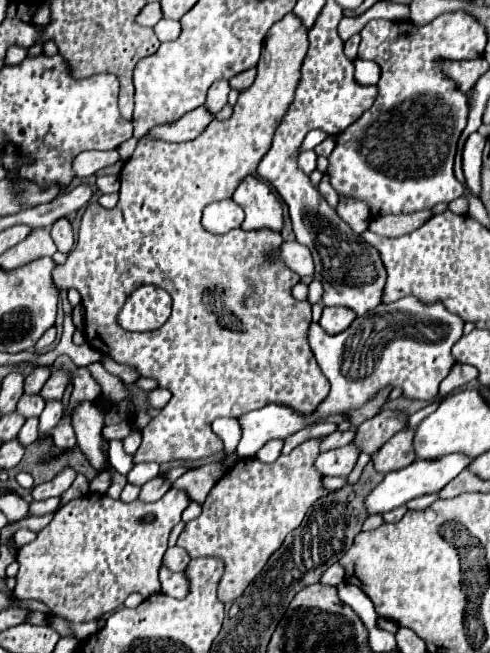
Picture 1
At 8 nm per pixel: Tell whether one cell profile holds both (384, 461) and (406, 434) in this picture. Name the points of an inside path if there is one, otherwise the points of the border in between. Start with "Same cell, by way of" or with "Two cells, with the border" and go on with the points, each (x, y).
Same cell, by way of (392, 449)

